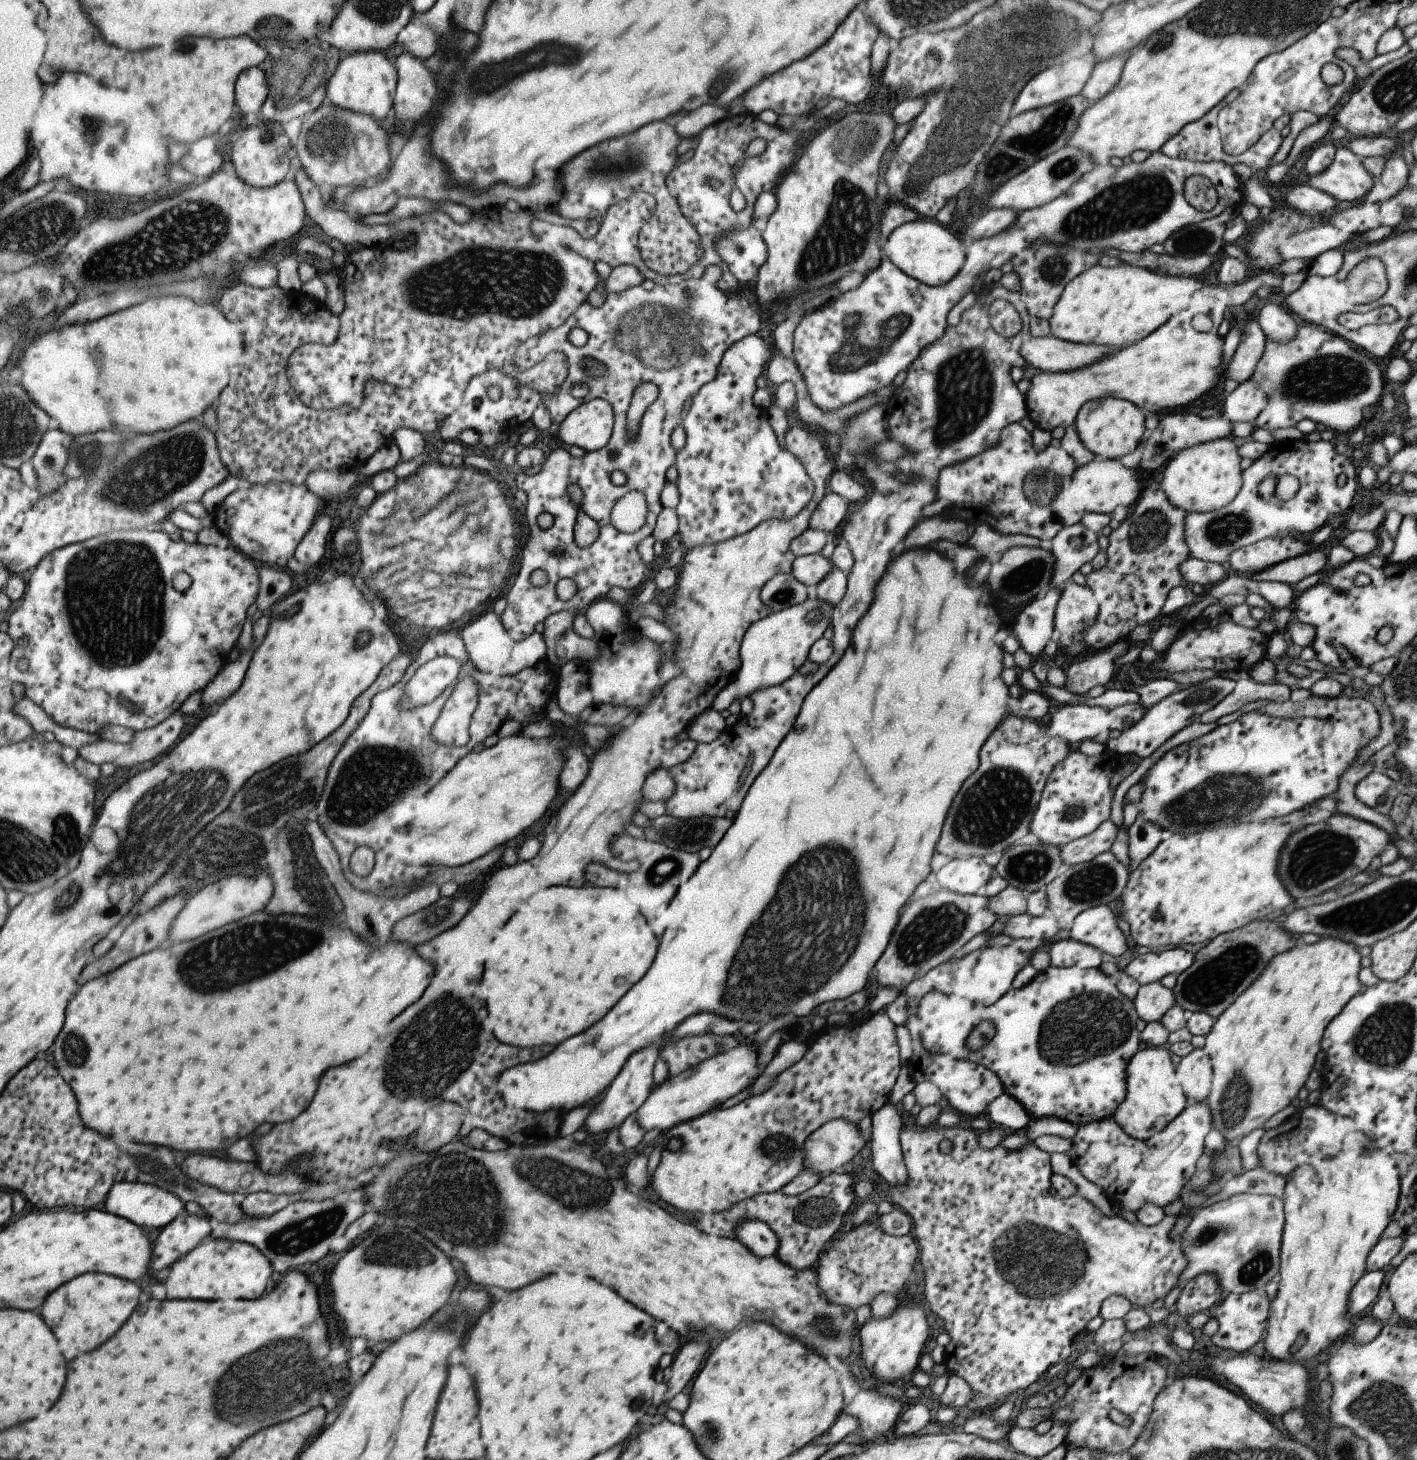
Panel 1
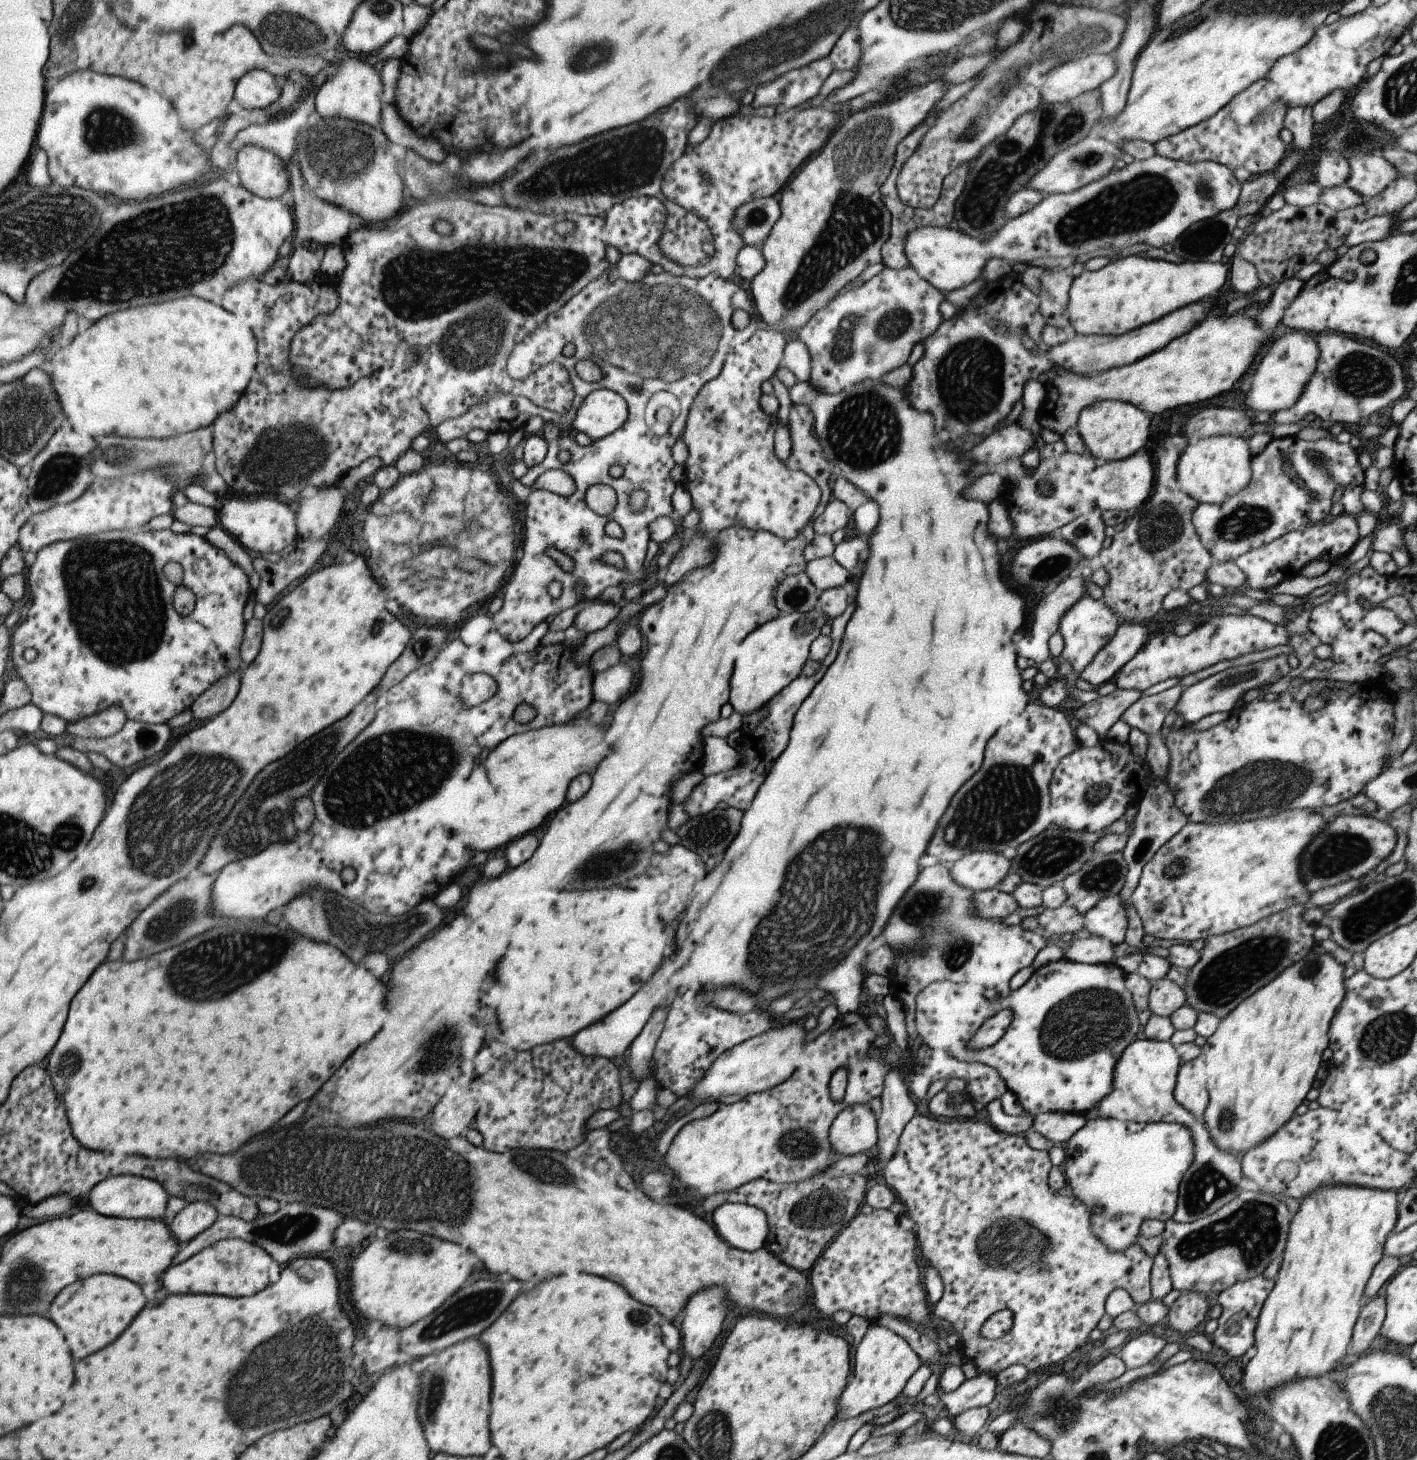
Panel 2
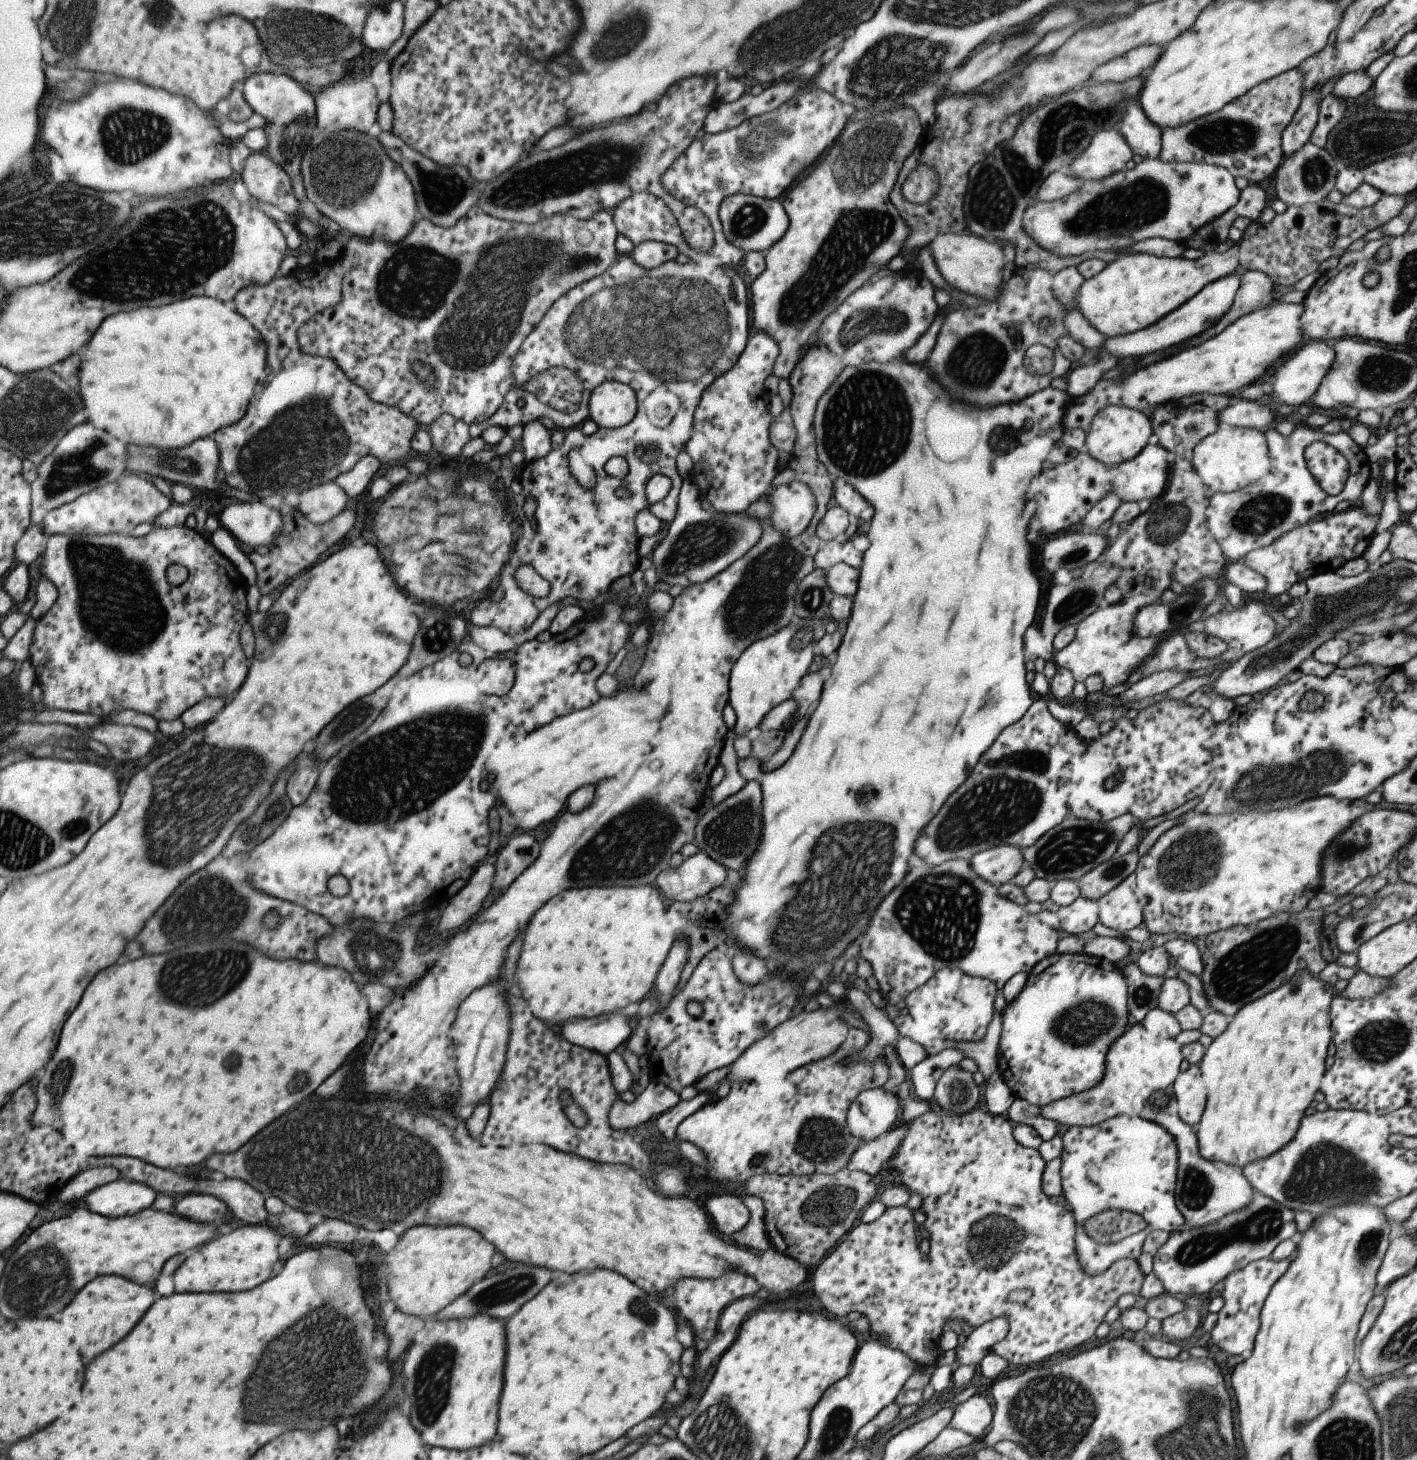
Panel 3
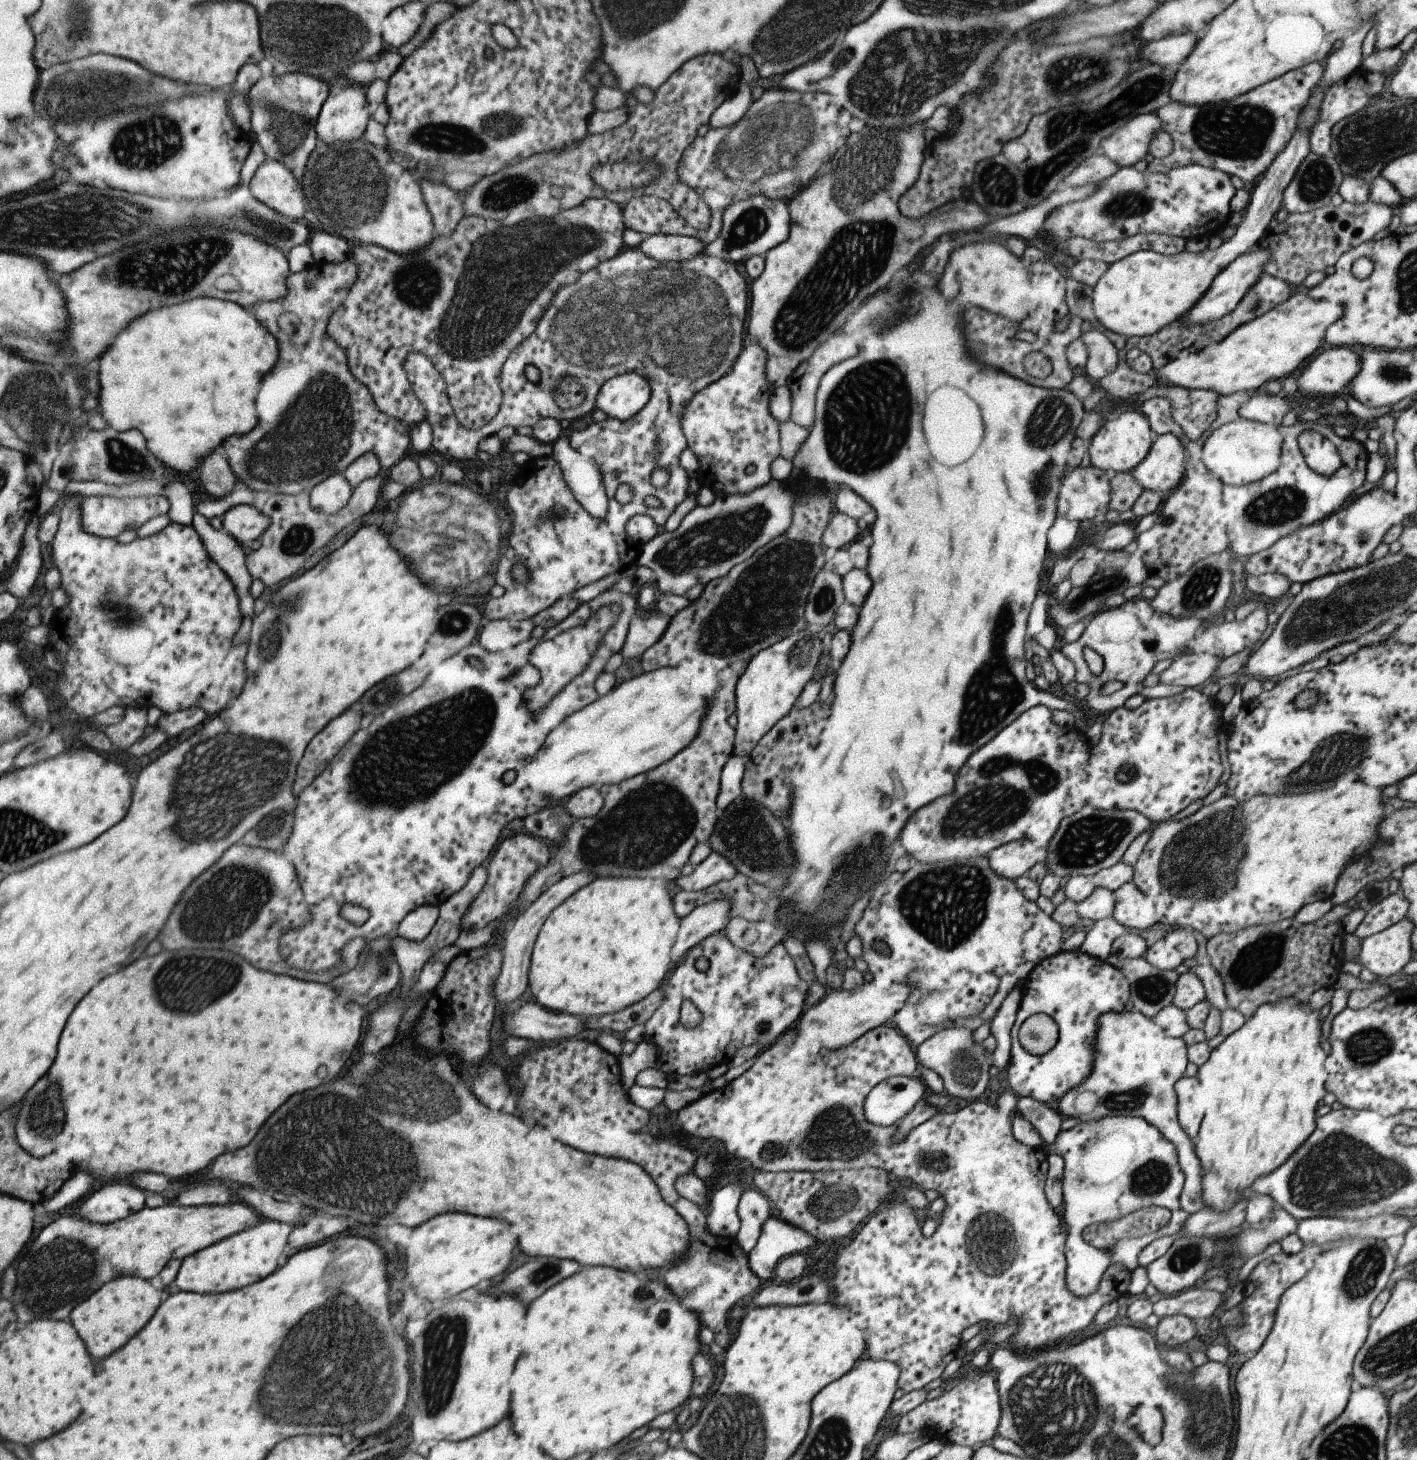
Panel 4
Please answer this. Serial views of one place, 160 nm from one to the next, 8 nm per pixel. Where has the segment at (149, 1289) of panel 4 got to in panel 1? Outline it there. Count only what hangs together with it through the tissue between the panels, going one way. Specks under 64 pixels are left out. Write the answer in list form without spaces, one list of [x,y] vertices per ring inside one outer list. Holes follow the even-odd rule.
[[[85,1274],[63,1284],[59,1292],[47,1298],[47,1304],[43,1306],[43,1320],[55,1328],[67,1360],[75,1360],[77,1356],[87,1354],[113,1338],[139,1306],[139,1298],[141,1288],[135,1282],[109,1274]]]

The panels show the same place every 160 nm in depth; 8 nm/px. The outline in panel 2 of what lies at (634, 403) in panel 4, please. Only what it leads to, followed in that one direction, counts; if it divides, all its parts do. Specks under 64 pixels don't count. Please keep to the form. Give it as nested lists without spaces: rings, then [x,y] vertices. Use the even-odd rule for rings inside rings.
[[[597,389],[581,401],[571,426],[593,442],[617,430],[625,422],[627,413],[627,403],[620,394]]]

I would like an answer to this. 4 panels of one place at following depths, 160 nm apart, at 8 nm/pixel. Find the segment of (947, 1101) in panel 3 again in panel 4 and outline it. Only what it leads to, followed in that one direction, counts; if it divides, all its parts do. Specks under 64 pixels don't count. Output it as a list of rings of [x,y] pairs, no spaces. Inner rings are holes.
[[[951,1026],[939,1030],[914,1047],[913,1051],[921,1066],[935,1071],[941,1078],[943,1093],[955,1098],[977,1098],[989,1082],[989,1066],[995,1063],[992,1054],[986,1053],[981,1043],[973,1042],[973,1031],[967,1027]]]

